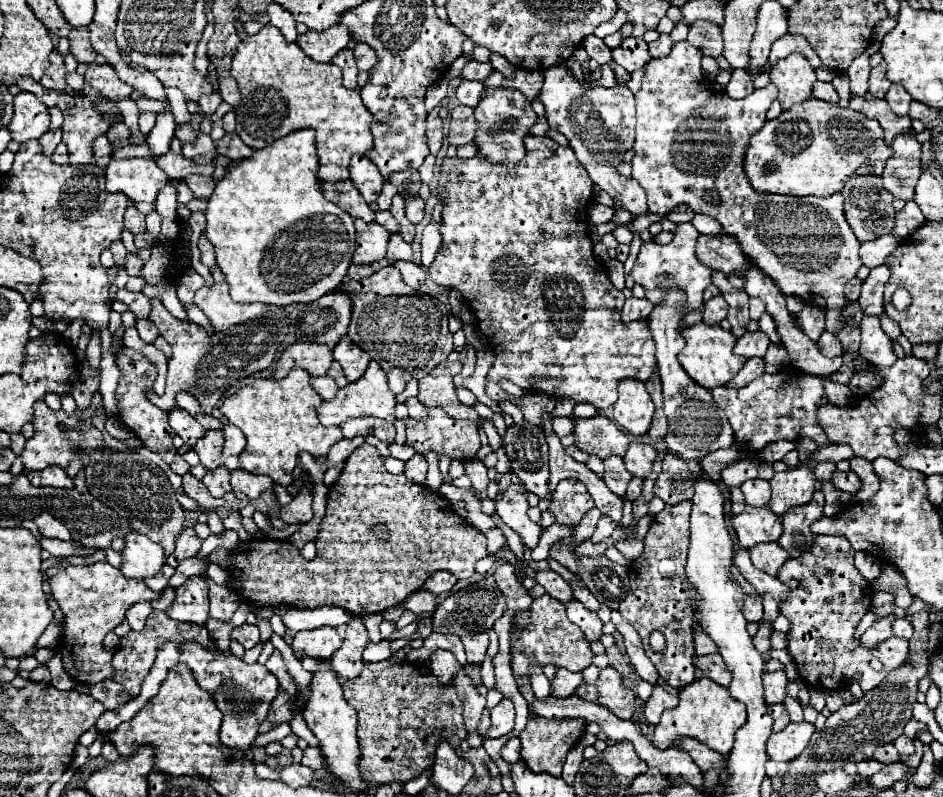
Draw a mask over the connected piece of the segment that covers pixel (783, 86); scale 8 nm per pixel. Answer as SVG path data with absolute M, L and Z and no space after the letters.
M791 53L785 59L779 59L775 67L769 71L771 83L779 87L779 103L783 109L789 109L795 103L805 103L813 93L813 83L817 81L815 69L809 61L799 55Z

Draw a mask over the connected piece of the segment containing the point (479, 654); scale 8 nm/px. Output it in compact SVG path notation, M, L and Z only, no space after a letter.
M471 633L461 637L467 653L467 663L483 663L487 647L489 647L489 637L487 633Z

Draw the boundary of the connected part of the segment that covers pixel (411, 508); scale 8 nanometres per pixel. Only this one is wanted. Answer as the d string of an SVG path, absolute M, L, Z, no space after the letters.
M363 443L347 457L339 479L329 487L327 499L327 513L315 539L317 557L313 561L303 559L297 547L291 547L289 541L281 539L249 541L235 549L235 565L231 567L235 581L231 589L237 591L243 601L259 607L291 605L311 609L339 605L353 615L381 613L389 607L401 605L407 595L419 591L435 571L445 569L457 579L469 579L475 573L475 563L489 555L485 535L459 517L443 495L411 483L405 475L387 473L383 469L383 457L369 443Z

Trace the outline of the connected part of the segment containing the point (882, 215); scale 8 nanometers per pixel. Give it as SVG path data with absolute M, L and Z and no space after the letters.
M855 175L847 179L841 195L845 197L845 219L851 225L855 237L859 241L873 241L881 235L891 233L895 225L895 209L893 209L893 195L879 183L877 175Z

